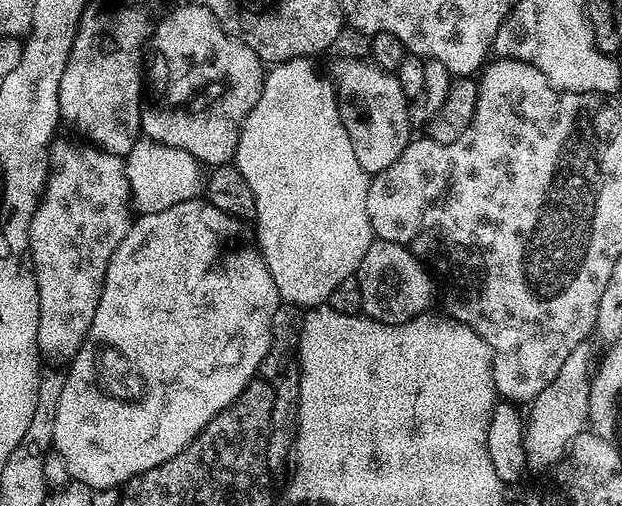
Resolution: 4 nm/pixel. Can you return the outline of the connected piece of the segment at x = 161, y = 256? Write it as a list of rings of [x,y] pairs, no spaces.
[[[201,197],[189,198],[164,212],[152,212],[135,217],[130,223],[128,236],[120,240],[116,252],[106,269],[100,304],[96,304],[96,316],[88,328],[84,344],[69,363],[70,371],[62,378],[60,404],[56,404],[53,449],[64,456],[68,472],[75,483],[90,486],[93,490],[113,490],[121,487],[137,474],[148,472],[168,460],[172,460],[210,423],[217,414],[226,410],[242,395],[247,386],[255,381],[261,371],[262,362],[270,350],[272,316],[276,316],[280,305],[276,280],[268,272],[259,247],[253,241],[246,242],[242,235],[243,223],[239,219],[220,212],[212,203]]]

